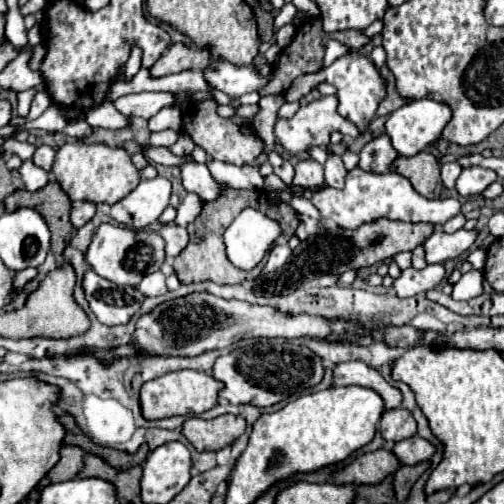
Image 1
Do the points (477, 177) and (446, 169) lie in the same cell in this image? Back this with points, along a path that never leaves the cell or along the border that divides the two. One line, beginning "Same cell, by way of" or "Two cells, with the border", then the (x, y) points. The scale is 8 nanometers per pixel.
Two cells, with the border (454, 189), (457, 178), (459, 178), (459, 176), (461, 175), (462, 169)

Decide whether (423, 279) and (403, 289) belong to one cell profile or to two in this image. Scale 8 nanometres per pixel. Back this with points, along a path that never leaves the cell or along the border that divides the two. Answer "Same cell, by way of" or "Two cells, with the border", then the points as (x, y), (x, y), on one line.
Same cell, by way of (416, 287)

